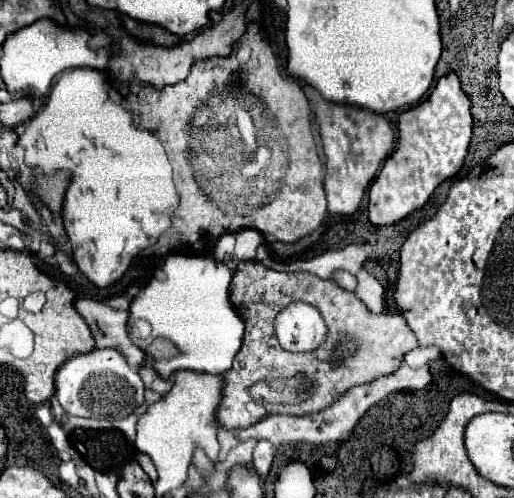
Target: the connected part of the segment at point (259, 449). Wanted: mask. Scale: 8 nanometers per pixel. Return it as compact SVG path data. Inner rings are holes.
M266 439L258 441L254 447L254 467L258 469L260 477L266 479L272 467L272 459L274 459L274 445Z

